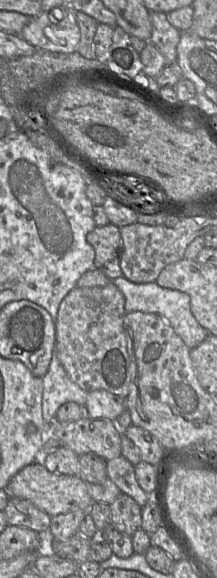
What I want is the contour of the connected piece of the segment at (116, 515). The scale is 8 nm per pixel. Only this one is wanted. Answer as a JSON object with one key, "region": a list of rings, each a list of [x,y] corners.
{"region":[[[121,493],[111,504],[111,523],[122,534],[132,536],[142,523],[142,507],[130,496]]]}

